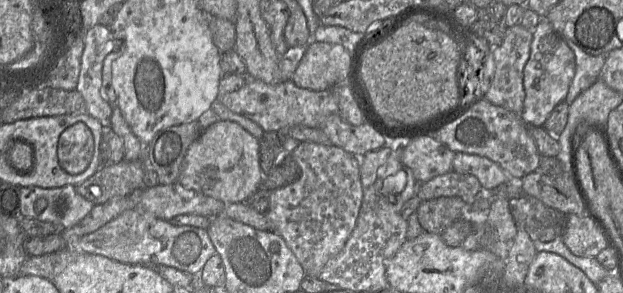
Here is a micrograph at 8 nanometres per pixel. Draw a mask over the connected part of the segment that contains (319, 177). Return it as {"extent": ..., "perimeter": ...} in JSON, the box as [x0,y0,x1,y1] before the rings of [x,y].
{"extent":[265,141,363,277],"perimeter":[[[308,141],[301,142],[291,154],[298,164],[299,180],[271,191],[269,208],[265,215],[271,228],[269,231],[283,237],[306,275],[319,277],[325,264],[344,248],[356,227],[363,199],[360,158],[334,145],[324,146]]]}

